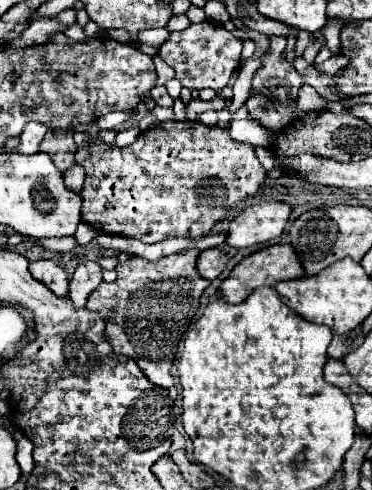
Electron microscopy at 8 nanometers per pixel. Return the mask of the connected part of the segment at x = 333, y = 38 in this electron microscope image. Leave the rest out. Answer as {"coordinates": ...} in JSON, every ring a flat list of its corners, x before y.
{"coordinates":[[328,21,324,25,324,37,328,43,328,49,332,51,332,55,336,55,340,51,340,21]]}

